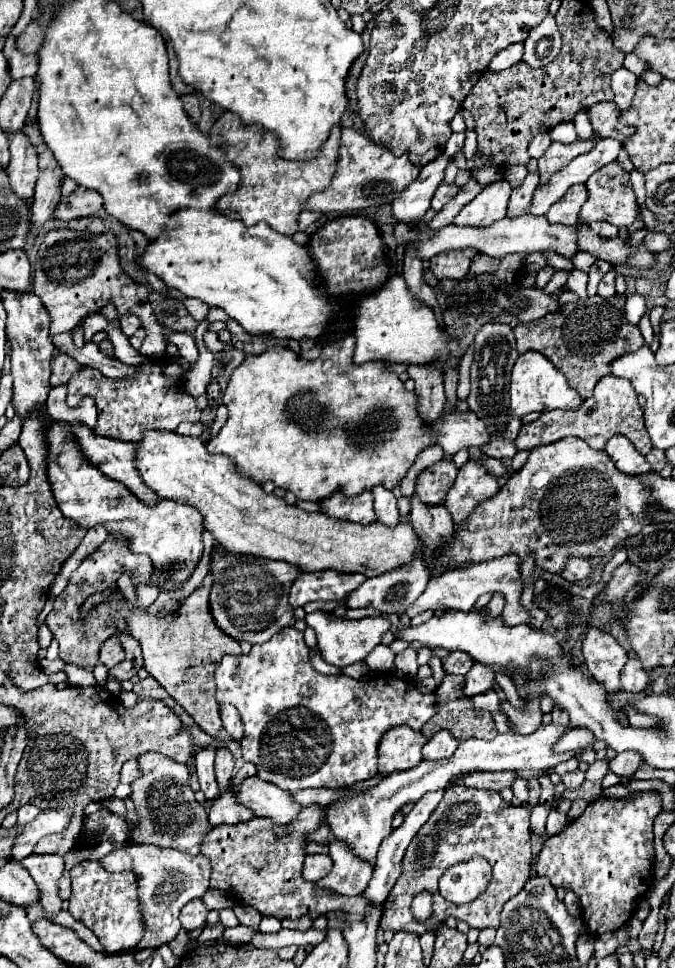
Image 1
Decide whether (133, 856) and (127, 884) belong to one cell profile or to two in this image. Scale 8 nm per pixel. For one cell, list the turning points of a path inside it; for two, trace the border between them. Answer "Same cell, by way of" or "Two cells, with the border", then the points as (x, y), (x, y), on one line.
Two cells, with the border (99, 861), (103, 863), (103, 866), (109, 872), (133, 871), (138, 878), (138, 897), (143, 905), (142, 913), (144, 916), (145, 933), (135, 948)

